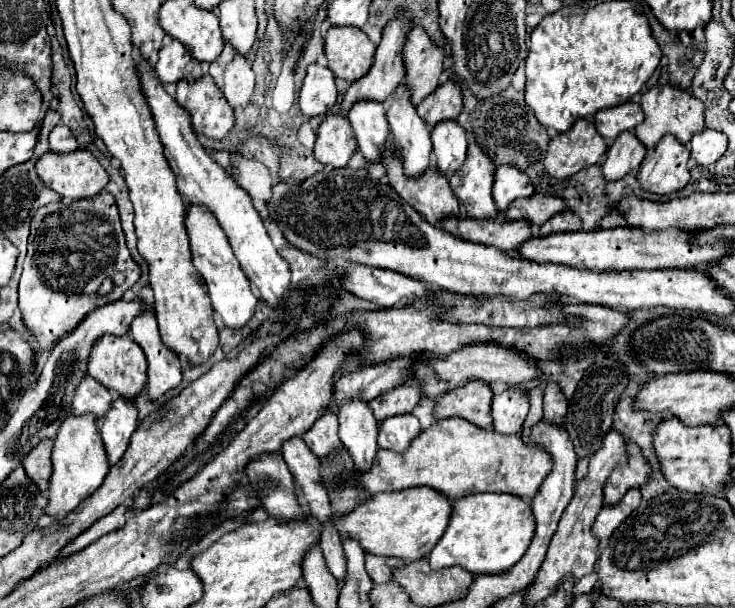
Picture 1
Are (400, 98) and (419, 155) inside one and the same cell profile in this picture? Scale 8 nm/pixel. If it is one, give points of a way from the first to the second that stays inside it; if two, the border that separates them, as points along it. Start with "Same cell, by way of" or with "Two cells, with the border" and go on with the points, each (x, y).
Same cell, by way of (411, 133)

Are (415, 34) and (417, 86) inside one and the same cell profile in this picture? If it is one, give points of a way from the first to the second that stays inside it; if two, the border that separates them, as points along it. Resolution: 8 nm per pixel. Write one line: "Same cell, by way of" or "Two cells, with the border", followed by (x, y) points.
Same cell, by way of (417, 61)

